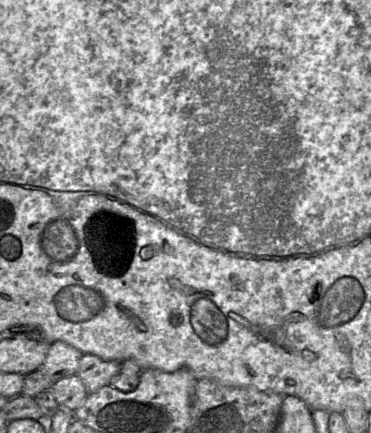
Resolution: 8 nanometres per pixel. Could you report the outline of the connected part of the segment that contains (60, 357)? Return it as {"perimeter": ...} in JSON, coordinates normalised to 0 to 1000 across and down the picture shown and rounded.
{"perimeter":[[[170,788],[137,792],[116,841],[102,850],[143,882],[205,866],[224,815]]]}

